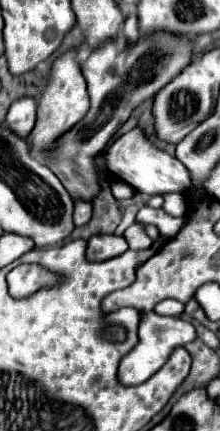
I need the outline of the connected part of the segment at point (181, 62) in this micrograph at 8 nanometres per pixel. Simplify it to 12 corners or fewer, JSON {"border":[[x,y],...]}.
{"border":[[169,31],[117,35],[81,71],[91,109],[45,165],[93,201],[93,157],[191,61]]}

